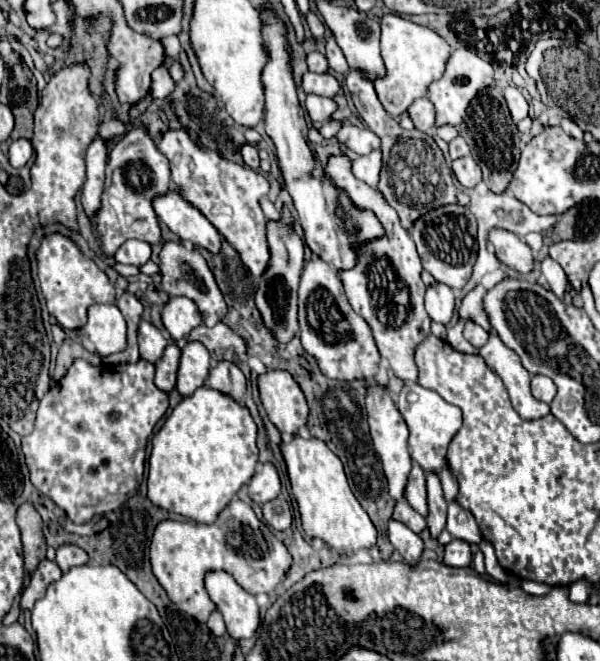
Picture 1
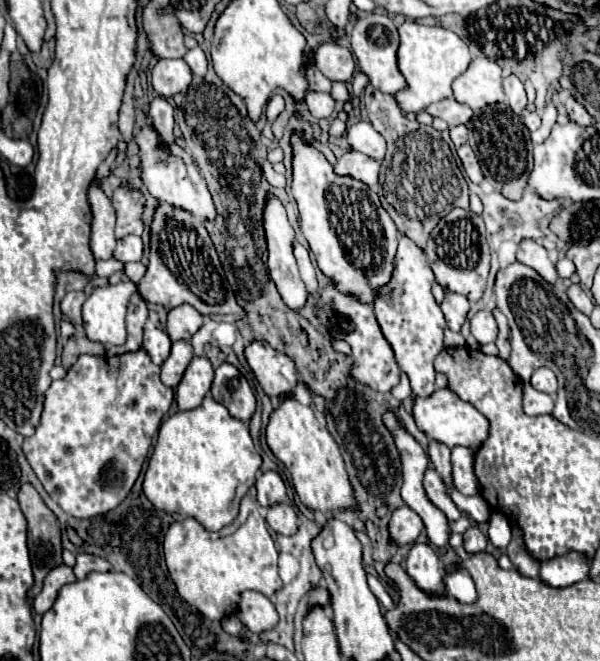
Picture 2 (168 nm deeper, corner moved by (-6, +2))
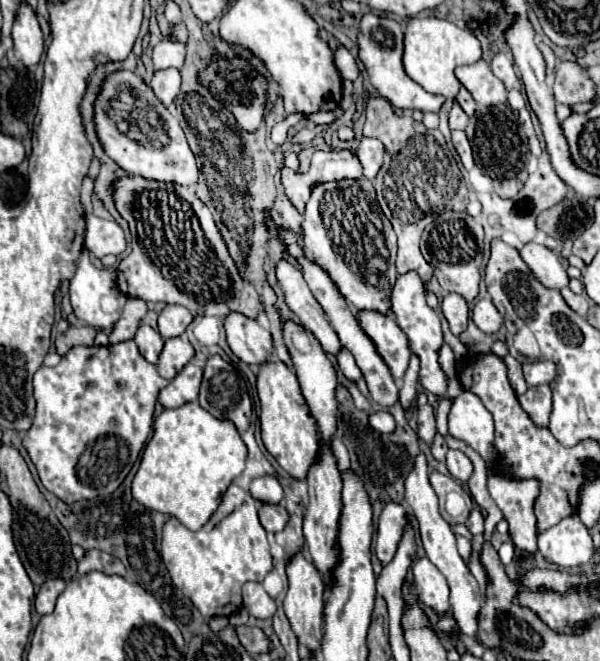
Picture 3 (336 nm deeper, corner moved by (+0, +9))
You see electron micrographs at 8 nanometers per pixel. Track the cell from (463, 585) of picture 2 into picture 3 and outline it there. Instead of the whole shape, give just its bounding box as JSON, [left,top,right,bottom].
[405,454,481,638]

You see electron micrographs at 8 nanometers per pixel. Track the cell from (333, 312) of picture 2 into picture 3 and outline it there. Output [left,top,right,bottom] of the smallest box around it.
[355,310,411,380]

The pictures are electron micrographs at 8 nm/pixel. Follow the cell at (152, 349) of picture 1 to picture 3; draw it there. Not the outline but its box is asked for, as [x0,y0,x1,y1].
[135,322,163,364]

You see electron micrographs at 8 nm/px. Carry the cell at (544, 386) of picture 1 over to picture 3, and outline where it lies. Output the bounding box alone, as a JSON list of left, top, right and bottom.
[523,360,555,386]

